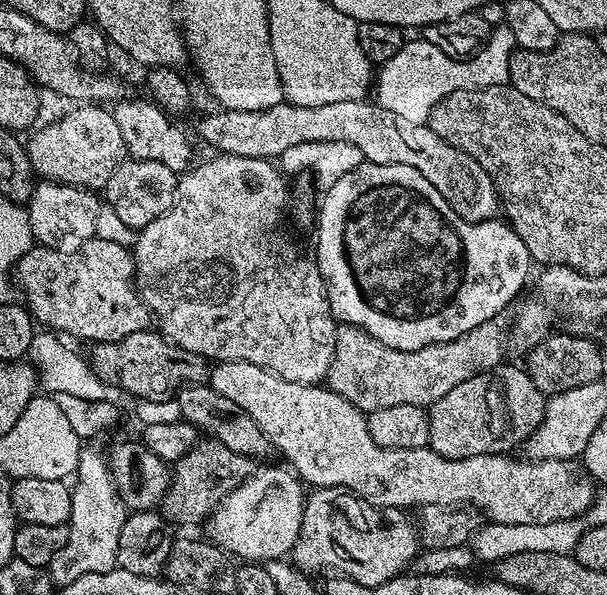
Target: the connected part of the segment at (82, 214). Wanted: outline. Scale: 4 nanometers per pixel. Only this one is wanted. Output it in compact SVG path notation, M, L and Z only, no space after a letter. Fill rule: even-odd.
M43 179L35 183L26 214L30 219L33 239L41 247L69 250L80 247L86 240L95 239L96 214L100 214L103 206L97 191L81 188L79 184L61 184Z

